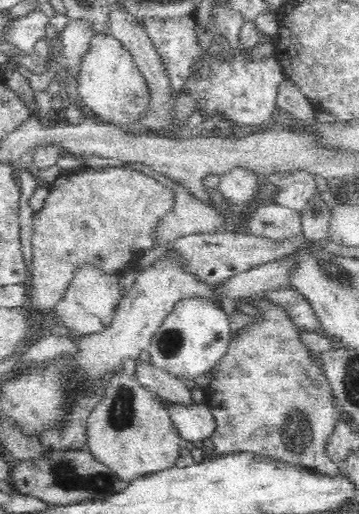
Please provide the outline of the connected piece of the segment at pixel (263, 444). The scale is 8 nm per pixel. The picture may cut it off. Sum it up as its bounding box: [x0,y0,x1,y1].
[206,297,342,478]

